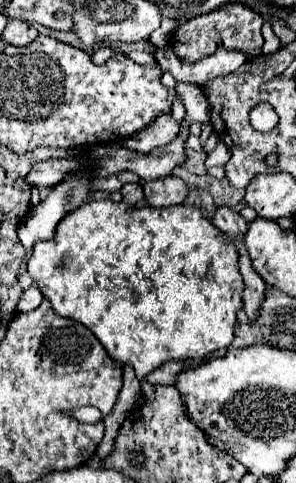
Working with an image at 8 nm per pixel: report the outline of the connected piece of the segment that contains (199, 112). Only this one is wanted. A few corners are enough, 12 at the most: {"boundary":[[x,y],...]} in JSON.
{"boundary":[[176,85],[186,115],[180,131],[192,121],[206,123],[210,117],[208,99],[200,85]]}

